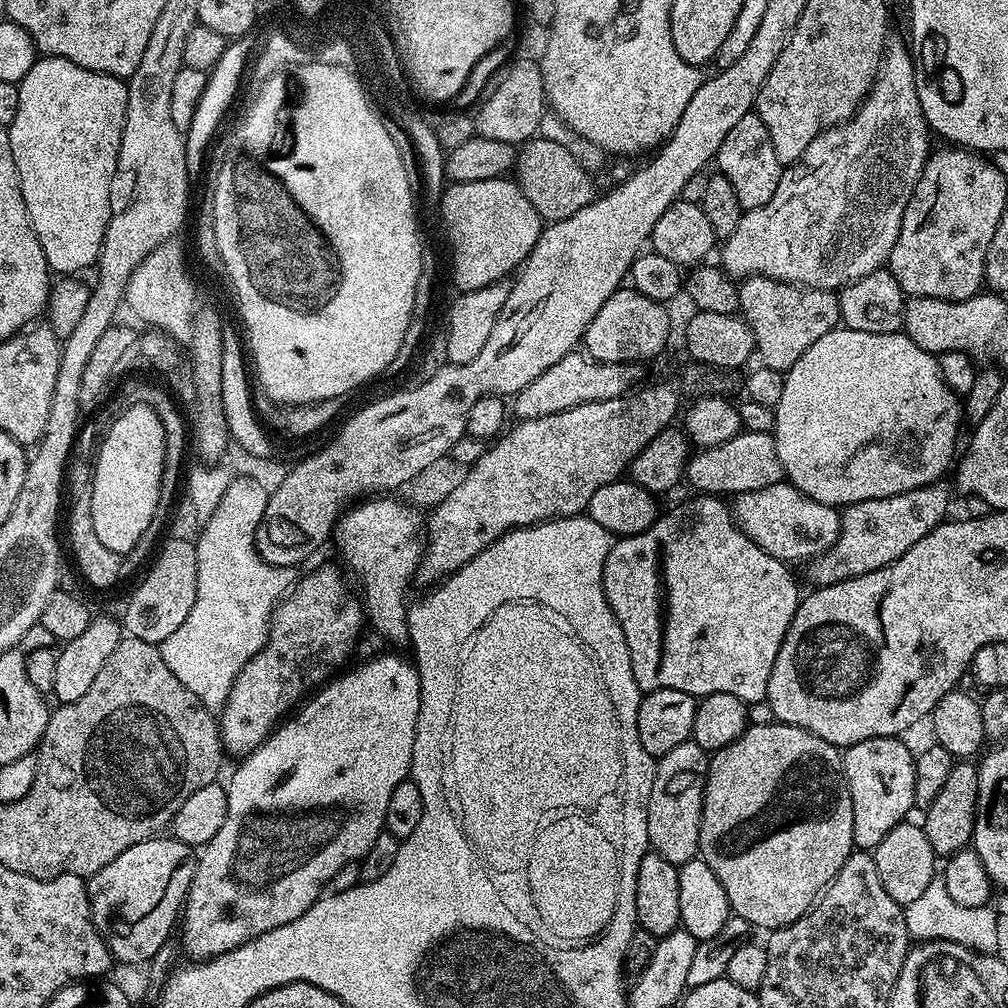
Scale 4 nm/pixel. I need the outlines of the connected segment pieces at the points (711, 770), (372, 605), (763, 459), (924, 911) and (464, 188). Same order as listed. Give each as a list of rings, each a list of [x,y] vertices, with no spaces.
[[[771,722],[772,724],[756,724],[753,723],[748,726],[743,734],[729,745],[722,746],[721,749],[711,753],[708,762],[708,775],[704,778],[704,809],[700,815],[700,851],[698,853],[699,859],[706,862],[706,866],[710,866],[710,870],[714,870],[714,874],[718,874],[718,882],[722,882],[722,890],[726,890],[726,898],[728,899],[729,909],[735,915],[746,918],[746,922],[753,929],[764,928],[763,930],[771,930],[774,928],[781,928],[790,922],[794,922],[798,918],[802,918],[802,914],[806,914],[812,908],[813,904],[820,899],[828,883],[835,878],[838,870],[842,870],[842,866],[848,860],[853,859],[854,856],[854,806],[850,798],[850,790],[848,789],[848,779],[844,777],[844,758],[841,749],[835,744],[826,742],[821,736],[810,734],[806,730],[802,730],[798,726],[790,726],[789,724],[781,724],[779,722]]]
[[[368,498],[355,506],[349,507],[341,515],[334,529],[334,544],[340,551],[340,556],[344,559],[343,567],[352,571],[351,579],[364,587],[364,596],[362,595],[362,607],[370,621],[371,627],[389,645],[409,643],[408,638],[408,609],[410,599],[408,600],[408,587],[412,580],[417,579],[420,571],[420,562],[424,558],[424,547],[426,545],[425,537],[422,535],[422,516],[415,507],[405,503],[399,498]]]
[[[742,430],[718,446],[699,449],[689,459],[686,469],[687,483],[692,483],[696,487],[695,491],[700,494],[754,492],[781,483],[784,479],[784,467],[778,458],[776,437],[771,432],[758,434]]]
[[[937,878],[926,886],[915,902],[903,905],[906,918],[906,930],[913,941],[945,940],[966,946],[972,952],[996,954],[1000,948],[1000,920],[992,906],[958,906],[954,898],[950,898],[943,879]]]
[[[508,178],[449,183],[440,197],[438,210],[442,225],[456,240],[455,287],[460,292],[478,290],[511,277],[528,259],[542,231],[538,210],[530,206],[530,198],[526,198],[519,183]]]

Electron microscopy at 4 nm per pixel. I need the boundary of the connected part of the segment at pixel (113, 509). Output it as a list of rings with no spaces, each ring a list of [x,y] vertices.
[[[148,405],[130,406],[107,427],[99,449],[94,456],[94,471],[90,479],[92,494],[92,517],[98,539],[106,545],[106,550],[127,554],[144,536],[144,531],[157,519],[156,507],[162,486],[164,462],[163,426],[158,414]]]

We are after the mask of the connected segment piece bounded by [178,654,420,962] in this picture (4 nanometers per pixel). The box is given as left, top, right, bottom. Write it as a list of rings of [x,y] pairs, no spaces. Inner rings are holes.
[[[391,654],[365,660],[355,666],[356,672],[345,671],[337,675],[331,682],[323,685],[315,695],[305,699],[295,709],[294,714],[277,724],[263,744],[259,744],[249,756],[243,757],[237,763],[240,765],[237,766],[232,781],[227,781],[226,822],[222,822],[222,830],[214,834],[211,842],[199,849],[194,878],[188,891],[188,898],[184,901],[182,919],[178,924],[178,936],[180,932],[184,952],[193,961],[211,960],[212,957],[234,950],[278,926],[286,926],[286,922],[302,918],[302,914],[310,910],[314,901],[320,899],[322,890],[330,882],[330,878],[334,878],[334,874],[338,874],[338,870],[342,870],[346,862],[364,857],[370,846],[374,846],[374,838],[378,838],[381,832],[385,831],[386,806],[390,806],[390,796],[394,794],[394,790],[398,790],[403,780],[409,779],[412,771],[414,726],[418,722],[420,709],[420,673],[416,671],[415,663],[411,659],[403,660],[402,657]]]

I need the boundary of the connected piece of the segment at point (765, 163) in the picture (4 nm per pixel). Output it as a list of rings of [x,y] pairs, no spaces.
[[[755,111],[746,114],[734,125],[734,130],[726,134],[726,142],[716,152],[715,167],[726,178],[730,178],[730,186],[734,186],[734,194],[738,194],[741,209],[761,208],[774,198],[774,190],[778,190],[782,165],[778,154],[774,154],[774,142],[770,142],[770,134]]]

